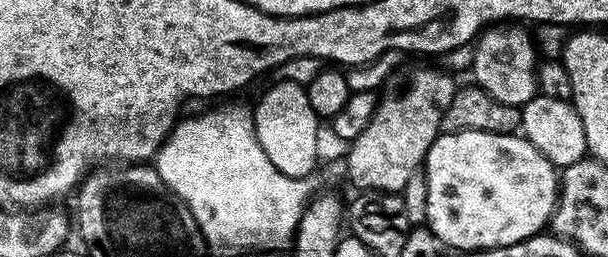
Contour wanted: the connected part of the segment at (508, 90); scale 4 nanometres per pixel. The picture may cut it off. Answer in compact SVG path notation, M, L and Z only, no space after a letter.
M491 26L477 37L475 62L472 69L473 83L483 88L496 102L505 104L527 104L538 91L538 66L540 53L535 41L522 26Z

